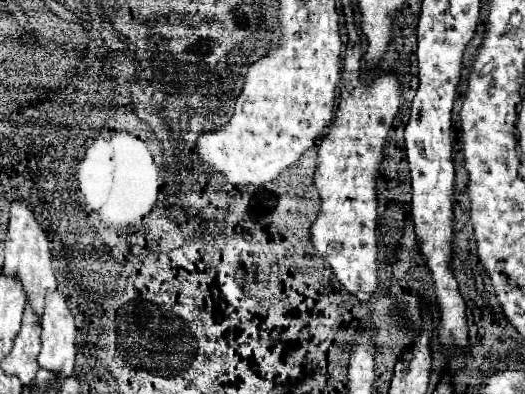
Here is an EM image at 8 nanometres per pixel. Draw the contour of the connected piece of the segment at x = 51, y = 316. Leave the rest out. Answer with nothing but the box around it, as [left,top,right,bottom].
[37,292,77,378]

